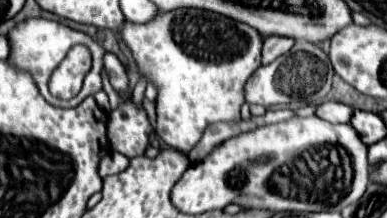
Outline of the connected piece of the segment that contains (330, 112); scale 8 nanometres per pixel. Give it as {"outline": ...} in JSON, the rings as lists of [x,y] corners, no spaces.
{"outline":[[[325,101],[325,103],[317,105],[317,109],[315,109],[315,115],[329,123],[349,123],[351,113],[353,113],[353,109],[349,105],[341,105],[337,101]]]}

